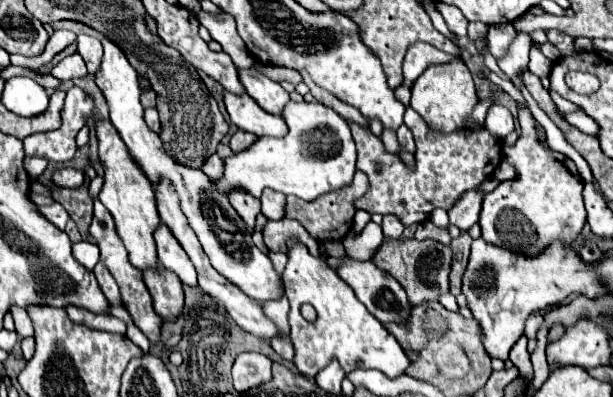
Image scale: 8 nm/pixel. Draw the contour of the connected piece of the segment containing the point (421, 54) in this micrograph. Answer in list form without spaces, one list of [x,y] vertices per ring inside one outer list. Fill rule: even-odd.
[[[414,43],[408,47],[408,53],[403,61],[403,77],[404,85],[412,86],[418,79],[418,75],[428,67],[428,65],[442,65],[442,63],[450,63],[454,59],[462,59],[460,55],[450,55],[444,51],[438,51],[436,47],[428,45],[428,43]]]

